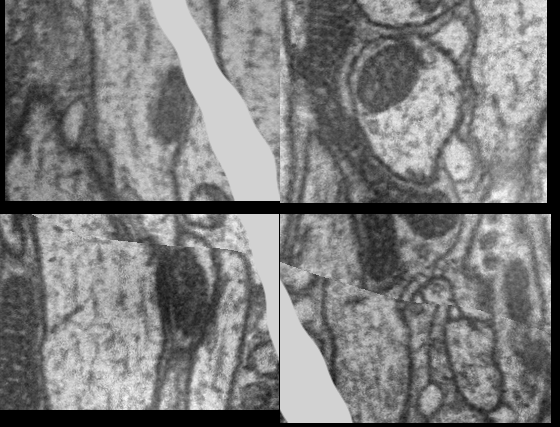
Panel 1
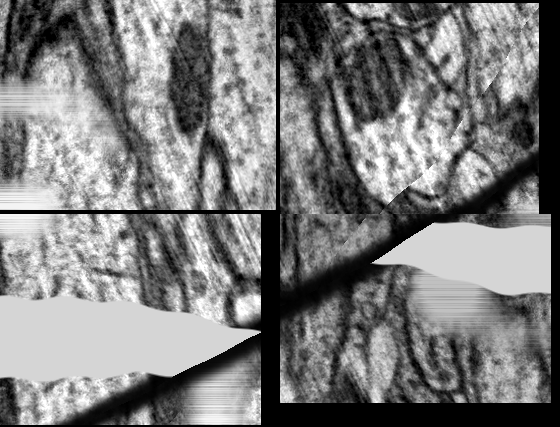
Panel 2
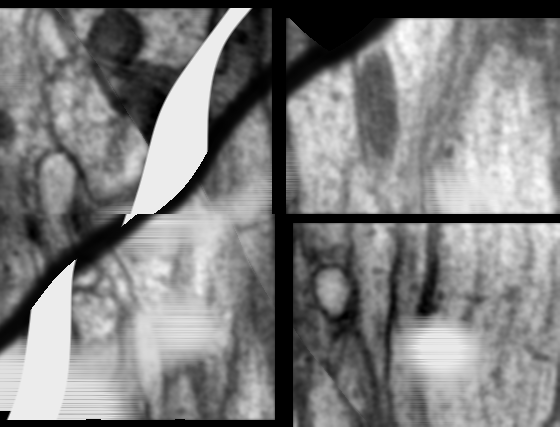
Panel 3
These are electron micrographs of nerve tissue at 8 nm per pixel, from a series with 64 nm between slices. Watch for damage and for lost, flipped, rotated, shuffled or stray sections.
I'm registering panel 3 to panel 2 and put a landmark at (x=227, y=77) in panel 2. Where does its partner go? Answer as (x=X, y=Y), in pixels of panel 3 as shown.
(x=341, y=124)

